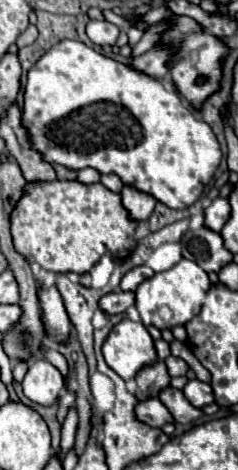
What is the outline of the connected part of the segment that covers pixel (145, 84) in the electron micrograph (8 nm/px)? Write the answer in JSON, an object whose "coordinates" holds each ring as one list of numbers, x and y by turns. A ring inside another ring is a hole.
{"coordinates":[[61,40,61,44,55,44,53,48,49,48,49,52,45,52,35,66,27,72,27,84,25,84,25,92,23,92,23,114,21,114,21,124,27,130,29,136,29,144,35,152,41,154,41,158,49,164,61,164,67,170,83,170,83,168,95,168,99,174,117,174,121,178,121,182,125,186,133,186,139,192,151,194,157,202,163,202,169,208,175,210,185,210,189,206,193,206,199,196,203,194,205,186,209,184,209,180,213,178,219,162,221,162,221,150,219,150,219,142,211,130,211,126,207,122,203,122,203,118,193,112,189,108,189,104,185,104,185,100,181,100,177,96,175,90,169,90,163,86,161,80,153,78,153,76,145,76,145,72,137,72,135,68,129,68,129,64,117,62,113,58,103,56,101,52,95,52,93,48,77,42,77,40]]}

